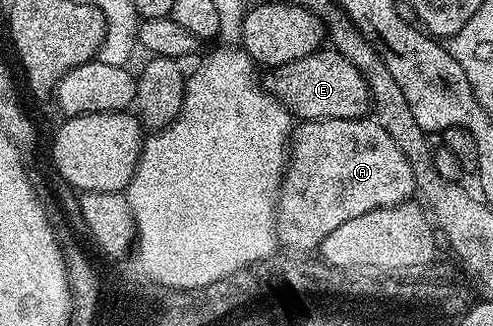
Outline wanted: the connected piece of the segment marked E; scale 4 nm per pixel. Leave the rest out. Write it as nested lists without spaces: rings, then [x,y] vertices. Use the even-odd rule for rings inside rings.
[[[324,46],[305,58],[297,58],[297,62],[283,64],[266,75],[267,91],[274,94],[291,111],[292,117],[300,121],[333,118],[358,120],[368,115],[373,104],[371,91],[367,89],[365,78],[361,78],[357,66],[353,66],[353,62],[331,46]]]

